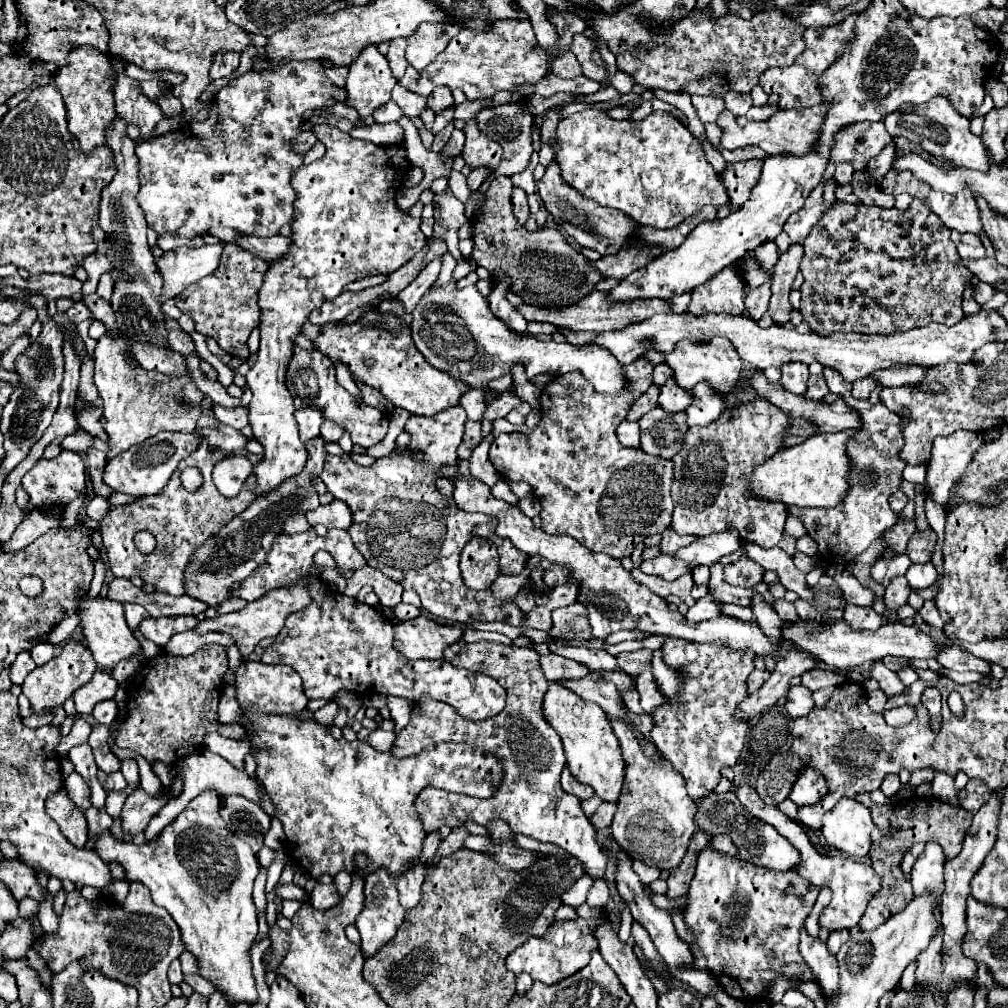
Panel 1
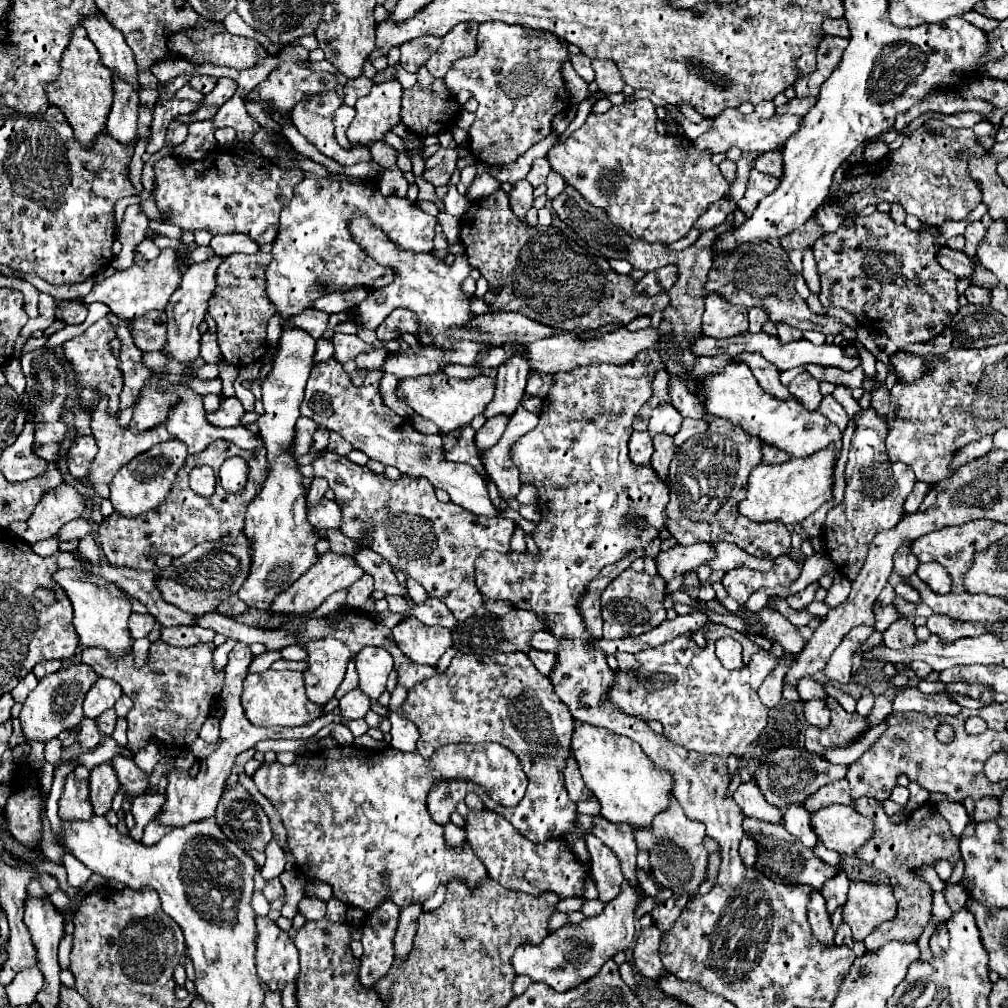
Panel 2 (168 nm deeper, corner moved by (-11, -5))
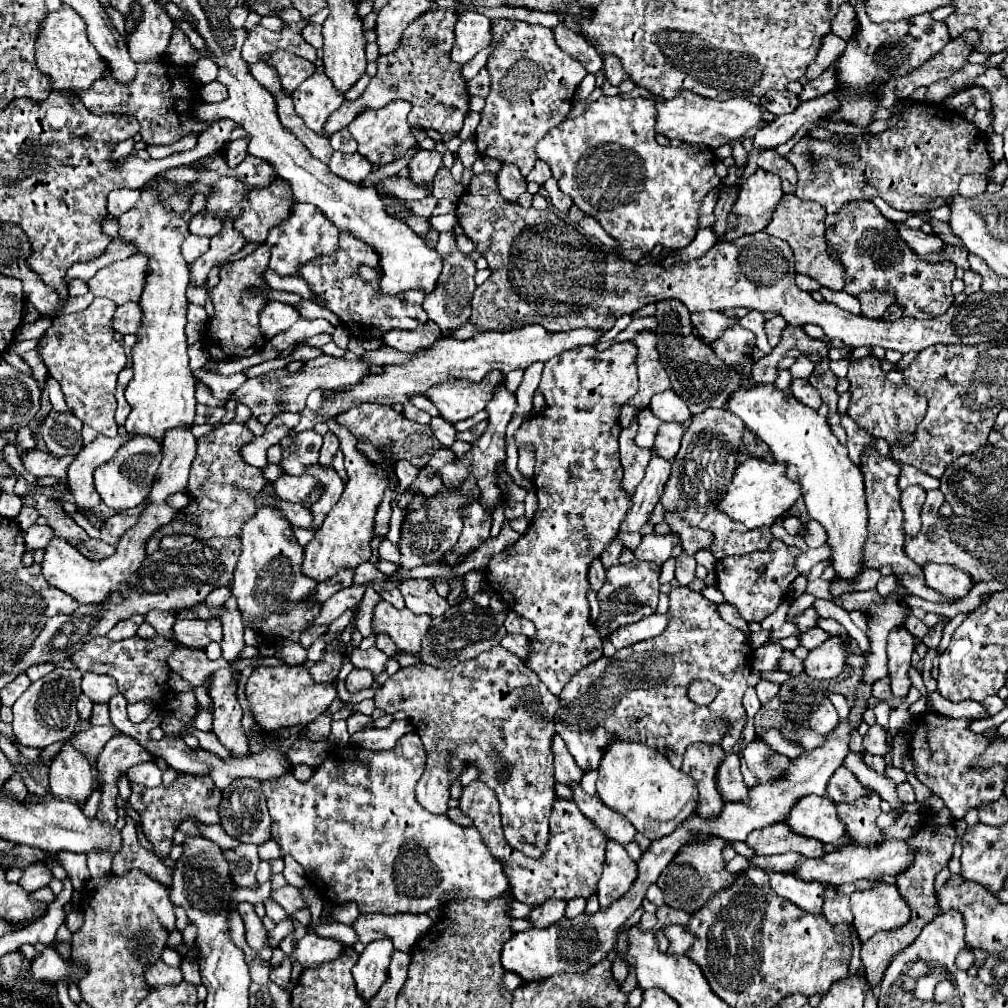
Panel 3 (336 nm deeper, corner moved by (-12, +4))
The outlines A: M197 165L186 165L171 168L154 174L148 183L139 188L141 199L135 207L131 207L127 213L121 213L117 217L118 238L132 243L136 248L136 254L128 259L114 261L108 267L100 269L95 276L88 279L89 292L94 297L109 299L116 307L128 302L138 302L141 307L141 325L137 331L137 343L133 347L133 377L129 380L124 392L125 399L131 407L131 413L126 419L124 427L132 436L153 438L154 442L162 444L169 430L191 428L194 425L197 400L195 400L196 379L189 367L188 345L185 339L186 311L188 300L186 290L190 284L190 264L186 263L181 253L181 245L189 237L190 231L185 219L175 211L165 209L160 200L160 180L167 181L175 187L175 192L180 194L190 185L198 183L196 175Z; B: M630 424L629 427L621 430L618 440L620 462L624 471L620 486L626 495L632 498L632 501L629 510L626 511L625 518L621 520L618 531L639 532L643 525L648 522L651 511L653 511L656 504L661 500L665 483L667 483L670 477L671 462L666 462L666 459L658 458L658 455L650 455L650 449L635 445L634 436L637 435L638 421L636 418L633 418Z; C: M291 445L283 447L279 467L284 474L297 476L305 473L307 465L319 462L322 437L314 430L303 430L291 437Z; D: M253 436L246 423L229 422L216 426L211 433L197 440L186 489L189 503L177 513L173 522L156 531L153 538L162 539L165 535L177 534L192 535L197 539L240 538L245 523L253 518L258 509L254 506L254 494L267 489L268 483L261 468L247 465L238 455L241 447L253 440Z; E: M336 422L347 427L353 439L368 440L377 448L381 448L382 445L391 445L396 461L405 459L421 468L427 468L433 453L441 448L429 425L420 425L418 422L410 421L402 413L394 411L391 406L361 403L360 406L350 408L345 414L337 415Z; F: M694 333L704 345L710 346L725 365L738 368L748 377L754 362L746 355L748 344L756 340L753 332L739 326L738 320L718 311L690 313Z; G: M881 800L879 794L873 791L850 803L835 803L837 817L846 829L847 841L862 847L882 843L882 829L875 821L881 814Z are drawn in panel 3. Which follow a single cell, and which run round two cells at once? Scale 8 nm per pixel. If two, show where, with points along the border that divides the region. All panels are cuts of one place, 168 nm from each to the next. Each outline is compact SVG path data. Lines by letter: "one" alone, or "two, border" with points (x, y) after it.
A: two, border (136, 254), (140, 253), (146, 260), (144, 285), (141, 288), (138, 302)
B: two, border (651, 455), (643, 478), (636, 485), (631, 497)
C: one
D: one
E: one
F: two, border (737, 324), (728, 326), (710, 346)
G: one

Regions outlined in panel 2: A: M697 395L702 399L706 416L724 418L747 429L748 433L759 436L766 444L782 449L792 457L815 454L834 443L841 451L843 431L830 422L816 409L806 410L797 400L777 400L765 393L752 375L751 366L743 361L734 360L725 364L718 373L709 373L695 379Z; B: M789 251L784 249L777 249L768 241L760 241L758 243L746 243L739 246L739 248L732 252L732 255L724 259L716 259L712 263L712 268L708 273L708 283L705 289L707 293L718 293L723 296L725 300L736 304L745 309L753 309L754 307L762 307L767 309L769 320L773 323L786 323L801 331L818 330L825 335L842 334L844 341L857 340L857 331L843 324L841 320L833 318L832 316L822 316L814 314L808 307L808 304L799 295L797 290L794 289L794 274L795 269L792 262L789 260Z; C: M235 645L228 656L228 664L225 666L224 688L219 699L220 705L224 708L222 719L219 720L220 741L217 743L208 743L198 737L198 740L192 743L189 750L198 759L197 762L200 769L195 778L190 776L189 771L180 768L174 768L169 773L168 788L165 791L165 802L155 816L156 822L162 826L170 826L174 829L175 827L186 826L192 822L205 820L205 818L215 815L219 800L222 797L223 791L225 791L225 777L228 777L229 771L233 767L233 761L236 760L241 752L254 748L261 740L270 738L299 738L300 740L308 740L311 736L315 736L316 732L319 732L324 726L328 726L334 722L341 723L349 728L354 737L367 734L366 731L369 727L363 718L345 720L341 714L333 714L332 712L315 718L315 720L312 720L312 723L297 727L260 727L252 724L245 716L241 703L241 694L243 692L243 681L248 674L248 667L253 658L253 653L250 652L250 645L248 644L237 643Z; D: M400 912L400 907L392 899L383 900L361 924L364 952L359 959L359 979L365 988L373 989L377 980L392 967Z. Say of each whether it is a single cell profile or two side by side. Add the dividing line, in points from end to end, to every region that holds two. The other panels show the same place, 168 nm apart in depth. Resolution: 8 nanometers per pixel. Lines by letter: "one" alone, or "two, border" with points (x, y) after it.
A: one
B: one
C: one
D: one

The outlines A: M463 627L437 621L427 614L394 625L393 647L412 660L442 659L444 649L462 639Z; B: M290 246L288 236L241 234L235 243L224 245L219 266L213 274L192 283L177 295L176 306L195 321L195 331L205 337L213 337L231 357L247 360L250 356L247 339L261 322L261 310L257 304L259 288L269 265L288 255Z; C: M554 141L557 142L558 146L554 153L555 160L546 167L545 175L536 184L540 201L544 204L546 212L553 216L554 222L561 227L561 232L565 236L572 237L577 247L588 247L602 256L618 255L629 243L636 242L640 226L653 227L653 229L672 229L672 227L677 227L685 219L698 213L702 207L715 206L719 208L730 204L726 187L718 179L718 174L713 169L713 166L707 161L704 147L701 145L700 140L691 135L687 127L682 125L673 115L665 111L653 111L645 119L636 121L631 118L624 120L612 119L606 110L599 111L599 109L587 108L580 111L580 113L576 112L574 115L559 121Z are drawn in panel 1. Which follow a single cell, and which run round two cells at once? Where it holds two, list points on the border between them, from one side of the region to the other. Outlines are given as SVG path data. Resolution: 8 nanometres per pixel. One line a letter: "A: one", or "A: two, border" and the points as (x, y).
A: one
B: two, border (236, 243), (253, 253), (270, 263)
C: two, border (555, 160), (560, 176), (584, 196), (591, 198), (601, 205), (617, 208), (640, 225)

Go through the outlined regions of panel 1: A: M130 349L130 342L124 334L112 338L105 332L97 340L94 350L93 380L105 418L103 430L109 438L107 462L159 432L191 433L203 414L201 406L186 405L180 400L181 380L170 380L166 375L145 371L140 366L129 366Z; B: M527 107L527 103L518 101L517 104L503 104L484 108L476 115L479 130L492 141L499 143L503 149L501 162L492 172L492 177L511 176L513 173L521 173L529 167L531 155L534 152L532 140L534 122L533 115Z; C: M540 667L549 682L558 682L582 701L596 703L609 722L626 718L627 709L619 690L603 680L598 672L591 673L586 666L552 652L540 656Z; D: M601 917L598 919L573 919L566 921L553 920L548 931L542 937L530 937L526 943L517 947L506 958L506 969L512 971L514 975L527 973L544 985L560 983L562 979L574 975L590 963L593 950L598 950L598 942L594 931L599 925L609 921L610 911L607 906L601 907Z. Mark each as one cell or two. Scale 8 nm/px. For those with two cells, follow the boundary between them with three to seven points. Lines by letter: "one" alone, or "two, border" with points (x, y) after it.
A: one
B: one
C: two, border (590, 673), (579, 678), (557, 681)
D: one

